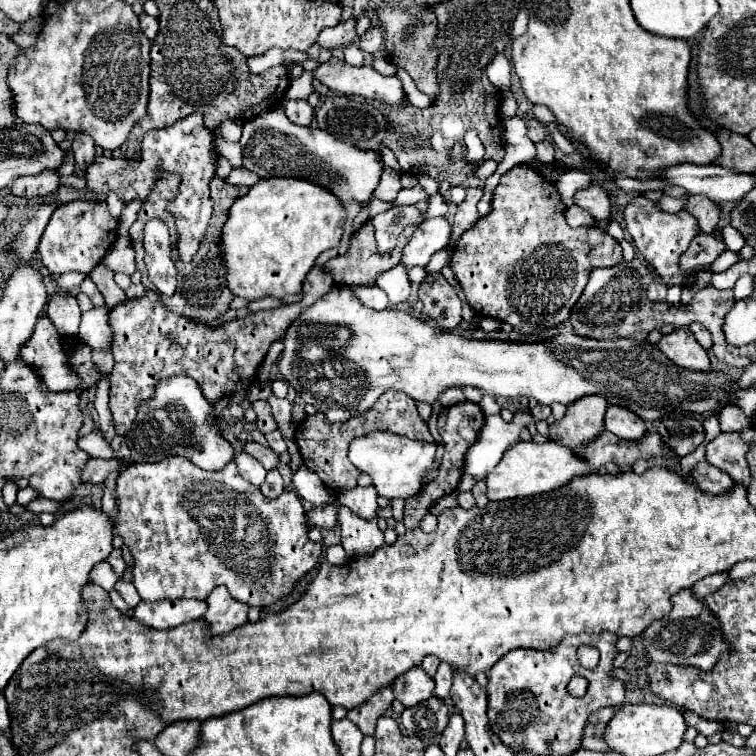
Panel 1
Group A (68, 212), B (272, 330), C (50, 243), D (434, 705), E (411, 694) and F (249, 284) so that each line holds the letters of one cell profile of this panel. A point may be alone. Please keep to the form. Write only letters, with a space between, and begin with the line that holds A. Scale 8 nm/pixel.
A C
B
D
E
F

